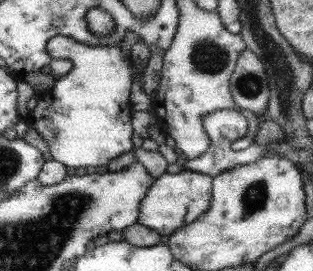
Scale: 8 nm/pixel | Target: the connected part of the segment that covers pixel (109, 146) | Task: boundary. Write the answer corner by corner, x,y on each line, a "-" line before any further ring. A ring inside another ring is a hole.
55,35
46,42
47,54
56,60
67,60
72,67
65,75
56,79
51,89
37,98
37,106
32,111
23,111
39,136
47,142
53,160
71,168
98,167
107,164
124,152
133,148
131,136
132,108
130,90
132,85
133,61
125,57
121,42
109,46
87,46
78,43
74,38

